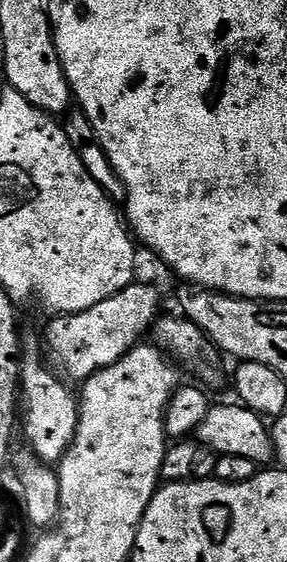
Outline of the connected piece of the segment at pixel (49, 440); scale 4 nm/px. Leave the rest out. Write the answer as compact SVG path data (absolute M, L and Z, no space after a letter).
M25 351L20 362L20 402L26 406L26 438L33 457L46 464L61 462L62 455L72 444L78 427L79 399L42 363L36 351Z

